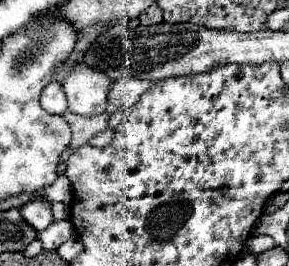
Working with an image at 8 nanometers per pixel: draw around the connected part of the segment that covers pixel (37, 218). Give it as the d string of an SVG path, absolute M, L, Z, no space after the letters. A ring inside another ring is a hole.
M29 201L27 205L23 205L21 215L37 233L45 231L53 223L53 215L51 215L49 205L45 205L41 201Z

